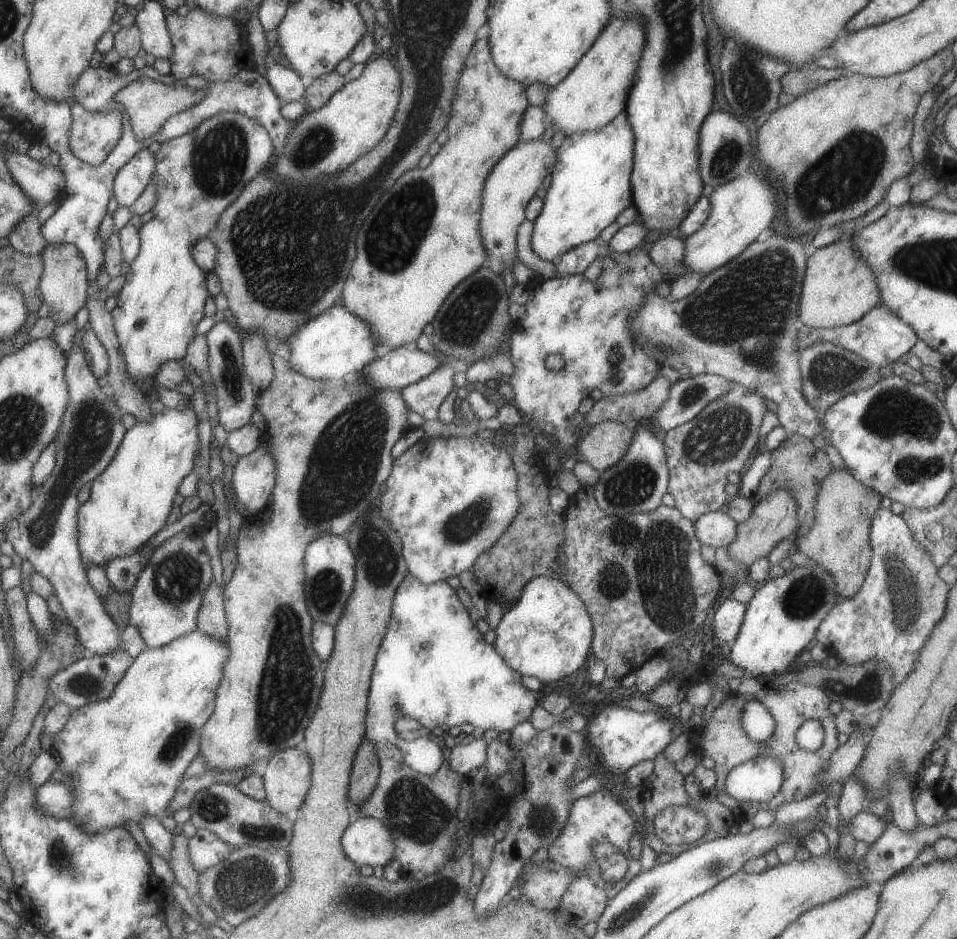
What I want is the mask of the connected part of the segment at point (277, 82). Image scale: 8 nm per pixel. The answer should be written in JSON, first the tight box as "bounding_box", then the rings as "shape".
{"bounding_box":[265,56,308,104],"shape":[[[270,56],[266,58],[266,66],[267,74],[265,76],[268,78],[268,83],[282,102],[285,104],[298,102],[305,96],[308,88],[307,81],[298,75],[294,68],[284,68]]]}

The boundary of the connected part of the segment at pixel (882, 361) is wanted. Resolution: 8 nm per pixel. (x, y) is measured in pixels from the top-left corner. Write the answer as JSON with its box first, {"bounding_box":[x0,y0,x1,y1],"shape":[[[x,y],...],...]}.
{"bounding_box":[798,303,918,368],"shape":[[[881,303],[874,306],[868,314],[864,314],[860,320],[853,324],[842,327],[831,328],[809,328],[804,326],[798,332],[798,350],[802,351],[806,346],[812,346],[814,342],[830,342],[835,346],[847,349],[857,356],[862,356],[866,362],[878,366],[878,368],[886,368],[893,362],[897,362],[913,349],[918,336],[914,332],[912,326],[908,326],[902,318],[898,318],[898,314],[894,314],[890,308],[886,308]]]}

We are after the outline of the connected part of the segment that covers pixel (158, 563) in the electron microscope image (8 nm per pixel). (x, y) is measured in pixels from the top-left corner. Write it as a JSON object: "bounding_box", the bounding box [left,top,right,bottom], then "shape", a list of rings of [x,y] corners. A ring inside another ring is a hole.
{"bounding_box":[129,531,213,648],"shape":[[[182,531],[158,546],[131,591],[129,624],[138,628],[146,648],[162,648],[162,646],[172,644],[176,638],[182,638],[184,634],[194,632],[197,629],[197,618],[204,594],[212,582],[213,569],[210,563],[210,554],[208,554],[206,544],[200,535],[189,537]]]}

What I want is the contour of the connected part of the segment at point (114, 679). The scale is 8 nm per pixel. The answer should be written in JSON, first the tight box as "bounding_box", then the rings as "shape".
{"bounding_box":[47,645,133,710],"shape":[[[123,645],[118,650],[112,650],[110,654],[88,655],[56,672],[50,678],[47,694],[52,694],[58,703],[66,704],[71,710],[82,708],[86,704],[101,702],[114,692],[114,686],[124,678],[132,662],[133,658],[126,652]]]}

